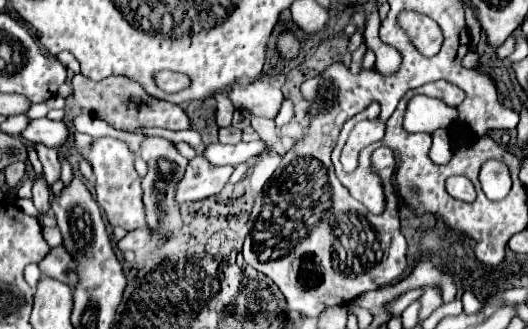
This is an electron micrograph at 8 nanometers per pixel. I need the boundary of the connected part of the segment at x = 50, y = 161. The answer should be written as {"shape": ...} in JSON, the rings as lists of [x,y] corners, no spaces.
{"shape":[[[36,144],[36,152],[40,156],[40,162],[44,166],[44,174],[46,174],[46,182],[48,186],[52,186],[56,180],[60,180],[60,160],[54,148],[46,148],[44,144]]]}

